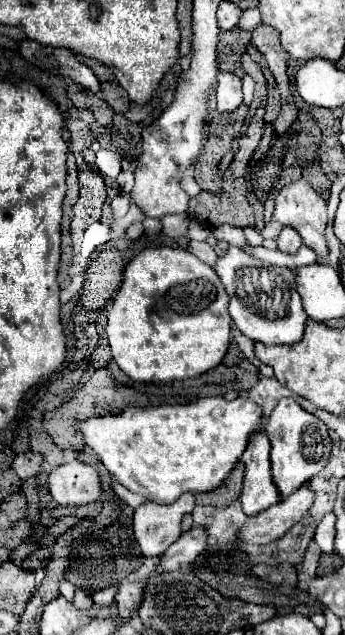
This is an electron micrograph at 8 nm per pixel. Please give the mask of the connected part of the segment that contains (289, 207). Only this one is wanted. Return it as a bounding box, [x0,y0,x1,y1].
[274,180,326,260]

